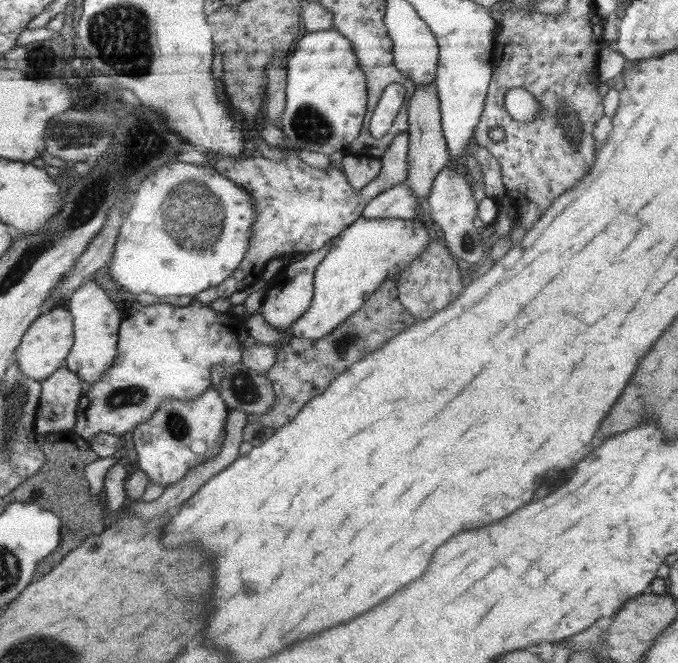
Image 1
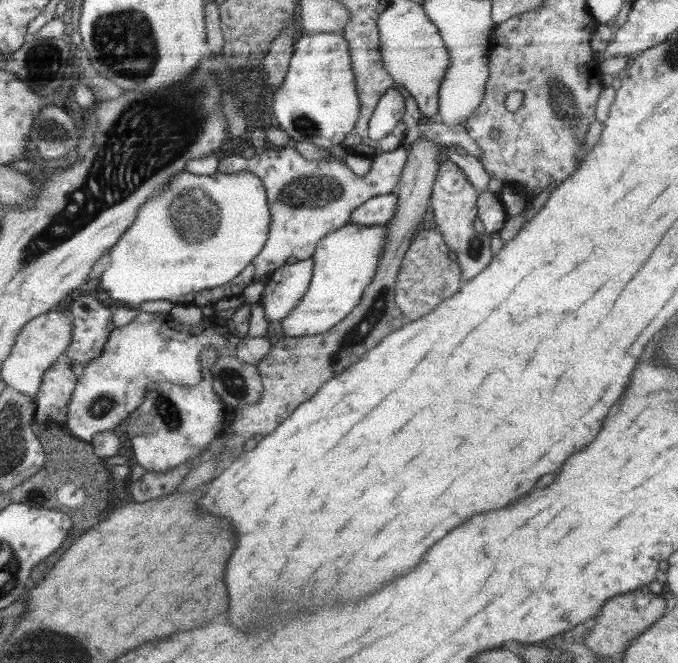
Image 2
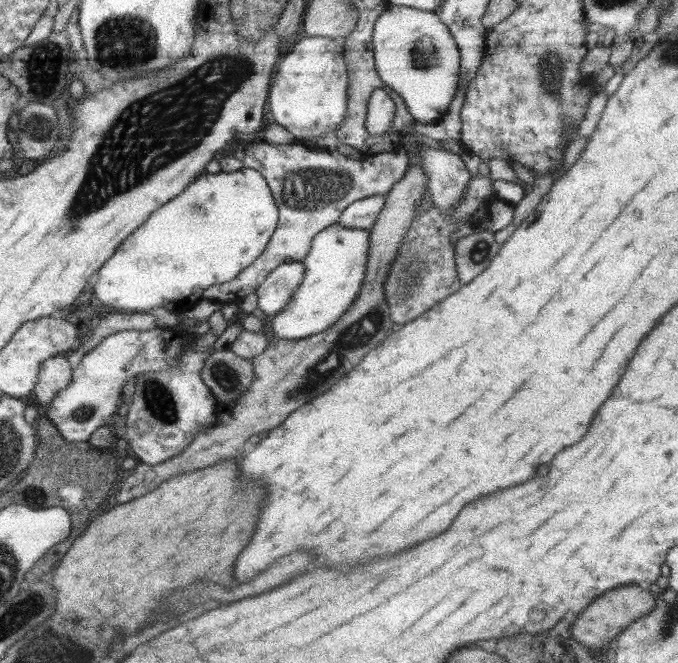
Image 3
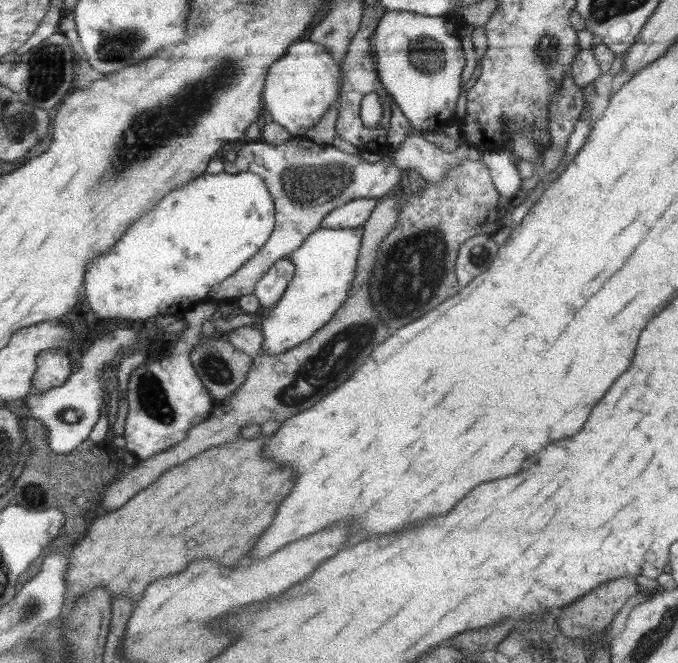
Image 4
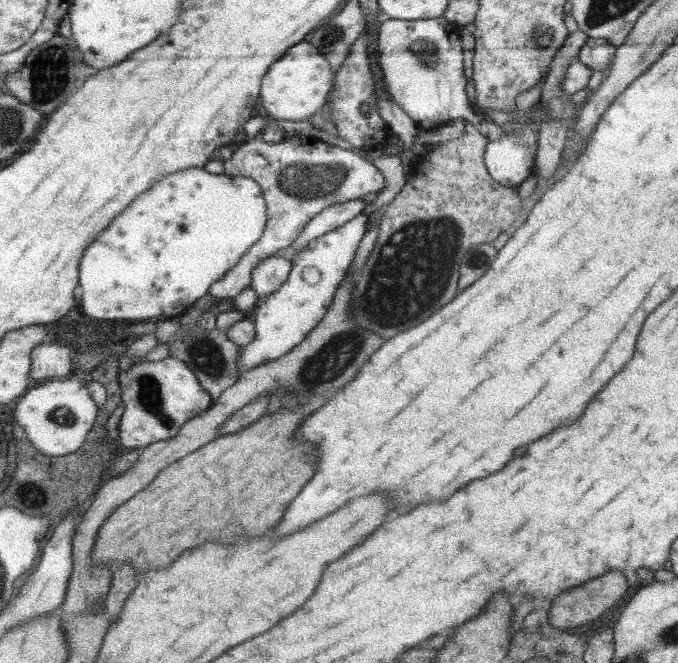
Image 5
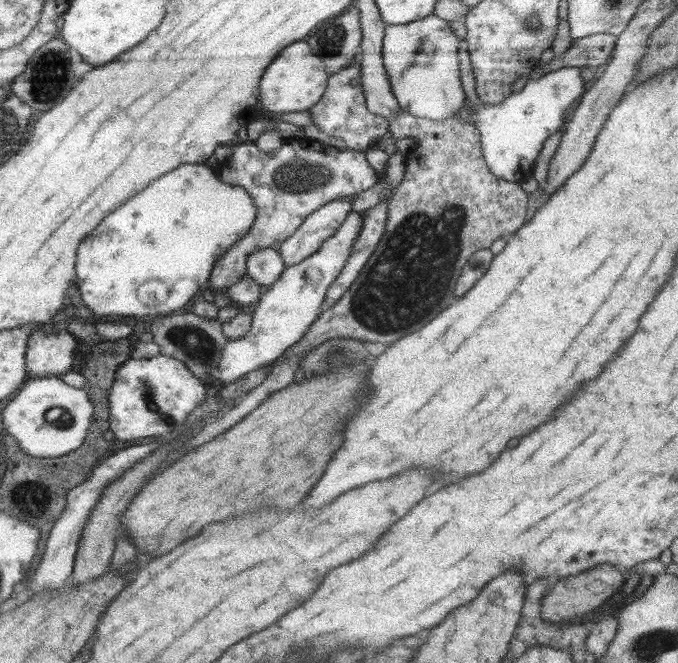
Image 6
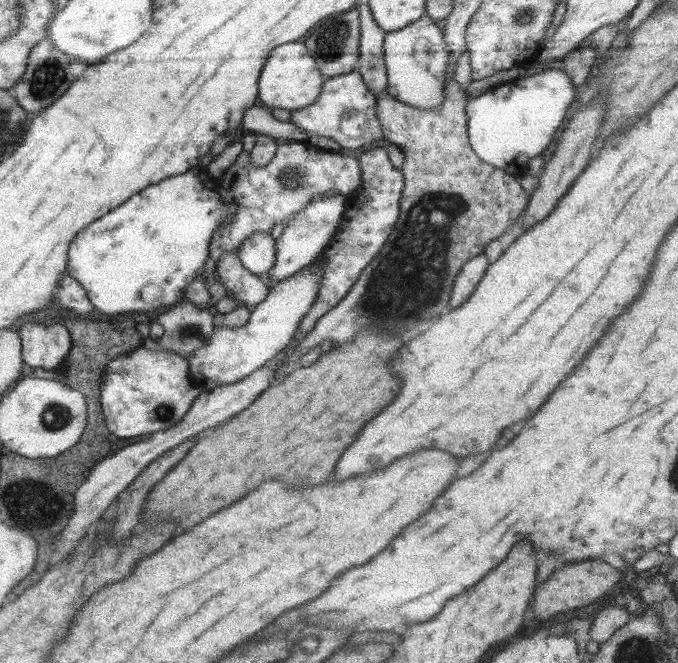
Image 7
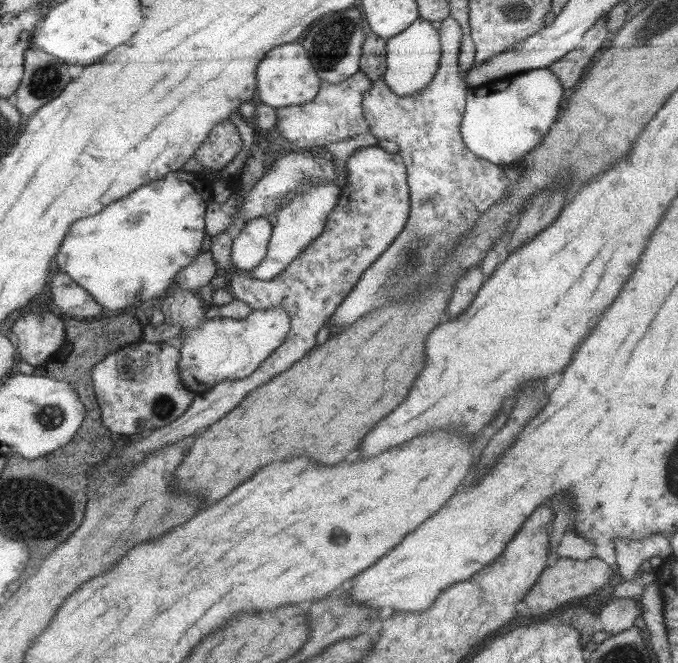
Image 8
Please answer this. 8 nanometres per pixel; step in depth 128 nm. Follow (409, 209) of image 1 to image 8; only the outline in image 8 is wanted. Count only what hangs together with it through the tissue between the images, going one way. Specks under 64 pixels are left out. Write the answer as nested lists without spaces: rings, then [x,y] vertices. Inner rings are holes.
[[[334,183],[305,186],[300,192],[296,193],[288,204],[276,210],[278,219],[271,232],[266,256],[256,268],[248,272],[253,281],[268,282],[276,278],[288,268],[288,265],[294,259],[299,258],[300,253],[304,252],[317,236],[320,236],[328,220],[328,215],[331,214],[332,209],[336,206],[340,193],[341,189]]]

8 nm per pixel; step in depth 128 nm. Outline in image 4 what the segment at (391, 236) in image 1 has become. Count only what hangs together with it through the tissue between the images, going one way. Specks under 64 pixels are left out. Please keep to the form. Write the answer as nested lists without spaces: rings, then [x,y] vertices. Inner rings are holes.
[[[363,227],[358,228],[318,228],[292,254],[290,260],[294,263],[295,273],[288,283],[282,298],[272,307],[268,308],[260,320],[261,333],[264,340],[260,355],[277,355],[295,348],[298,344],[308,340],[317,330],[324,327],[335,315],[335,312],[347,299],[348,291],[355,279],[357,258],[363,237]]]

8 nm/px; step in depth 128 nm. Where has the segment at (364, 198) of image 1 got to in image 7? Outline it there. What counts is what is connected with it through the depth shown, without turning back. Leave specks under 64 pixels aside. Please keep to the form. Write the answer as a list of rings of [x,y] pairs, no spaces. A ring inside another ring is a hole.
[[[307,142],[278,143],[274,158],[266,166],[255,167],[250,153],[242,151],[236,161],[215,180],[221,199],[236,203],[237,211],[215,230],[209,246],[214,262],[227,252],[237,254],[239,246],[257,232],[271,232],[273,225],[286,225],[295,212],[300,212],[314,199],[342,194],[345,197],[359,189],[362,173],[359,160],[340,152],[327,151]]]

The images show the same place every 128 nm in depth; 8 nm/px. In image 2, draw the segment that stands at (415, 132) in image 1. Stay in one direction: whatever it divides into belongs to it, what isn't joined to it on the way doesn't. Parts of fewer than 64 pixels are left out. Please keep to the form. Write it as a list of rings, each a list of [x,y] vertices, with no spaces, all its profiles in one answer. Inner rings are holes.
[[[422,137],[416,140],[407,152],[407,161],[403,168],[402,176],[400,177],[400,183],[398,183],[394,191],[394,194],[398,197],[397,209],[394,218],[386,224],[388,227],[387,240],[385,240],[385,245],[381,257],[379,258],[376,274],[372,282],[365,288],[358,306],[356,306],[351,313],[348,313],[348,316],[345,316],[339,324],[336,324],[324,334],[282,337],[282,339],[279,339],[274,345],[271,345],[269,354],[257,364],[257,372],[261,376],[263,386],[261,399],[256,404],[246,405],[236,409],[236,412],[239,413],[238,417],[236,420],[232,420],[229,429],[224,429],[223,435],[215,438],[196,458],[191,458],[184,464],[176,468],[171,468],[171,470],[167,470],[166,472],[152,472],[146,470],[142,478],[139,478],[130,486],[130,494],[134,502],[146,502],[146,500],[152,500],[152,498],[170,494],[176,486],[181,484],[186,473],[189,473],[190,467],[194,465],[206,467],[208,458],[210,458],[210,462],[212,459],[218,459],[219,462],[222,460],[225,464],[234,459],[238,459],[243,452],[242,445],[244,442],[253,438],[255,434],[261,434],[265,437],[267,434],[274,432],[274,430],[279,427],[279,424],[292,414],[295,408],[298,408],[300,404],[308,400],[311,396],[314,396],[327,380],[330,380],[333,376],[342,372],[347,366],[356,364],[362,356],[371,348],[374,348],[386,335],[402,328],[403,324],[406,324],[406,318],[403,317],[402,311],[395,303],[395,282],[402,259],[411,241],[414,239],[416,232],[421,228],[426,209],[429,207],[434,180],[439,169],[439,164],[441,163],[440,156],[438,155],[440,151],[438,150],[440,150],[440,145],[437,142],[434,142],[431,138]]]

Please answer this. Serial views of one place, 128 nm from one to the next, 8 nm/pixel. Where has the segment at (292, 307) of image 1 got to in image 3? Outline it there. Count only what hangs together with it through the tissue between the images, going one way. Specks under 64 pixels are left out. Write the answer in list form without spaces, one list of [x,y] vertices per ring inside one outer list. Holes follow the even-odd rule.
[[[284,262],[272,270],[255,290],[258,308],[268,316],[278,314],[300,286],[304,269],[302,262]]]

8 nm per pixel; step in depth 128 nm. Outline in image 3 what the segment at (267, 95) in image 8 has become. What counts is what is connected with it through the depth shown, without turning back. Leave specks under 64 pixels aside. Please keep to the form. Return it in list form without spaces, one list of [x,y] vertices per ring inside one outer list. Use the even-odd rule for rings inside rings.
[[[300,35],[281,56],[271,77],[268,93],[268,106],[272,112],[274,123],[291,132],[296,140],[302,139],[313,143],[324,132],[332,132],[340,128],[347,107],[348,76],[340,41],[323,36]]]

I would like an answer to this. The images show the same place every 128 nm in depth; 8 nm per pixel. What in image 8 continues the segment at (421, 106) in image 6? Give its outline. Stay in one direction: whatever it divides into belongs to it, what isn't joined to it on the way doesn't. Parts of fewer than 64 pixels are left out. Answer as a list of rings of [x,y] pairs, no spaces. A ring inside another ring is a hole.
[[[418,17],[400,34],[386,40],[386,73],[383,80],[394,94],[412,96],[422,92],[434,79],[441,58],[439,32],[429,20]]]

